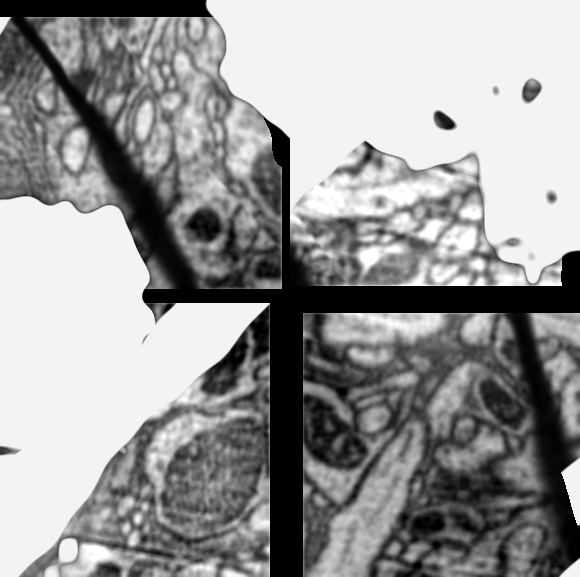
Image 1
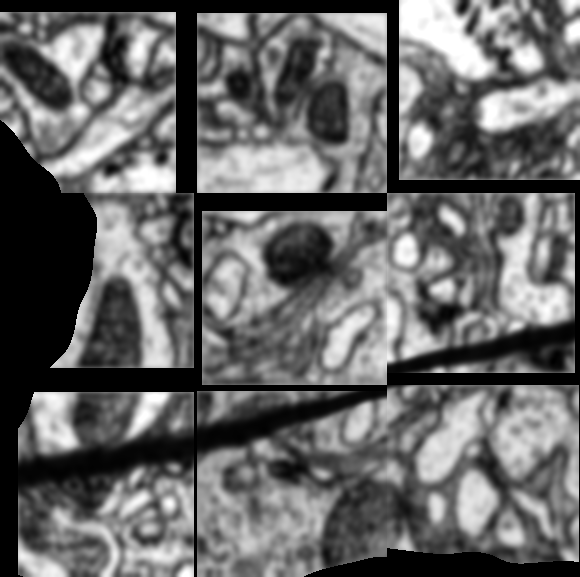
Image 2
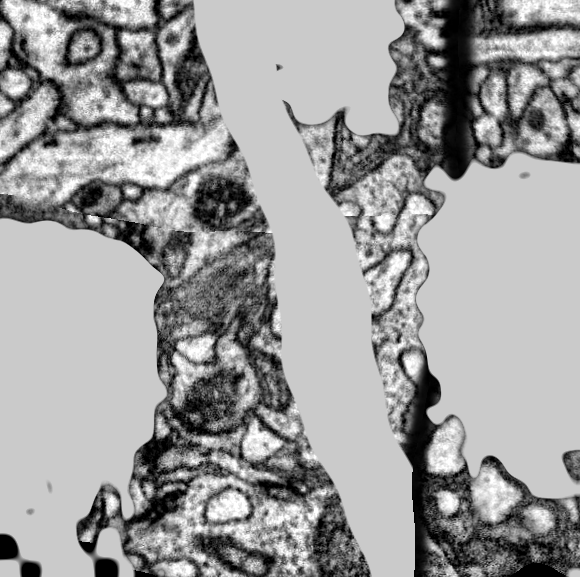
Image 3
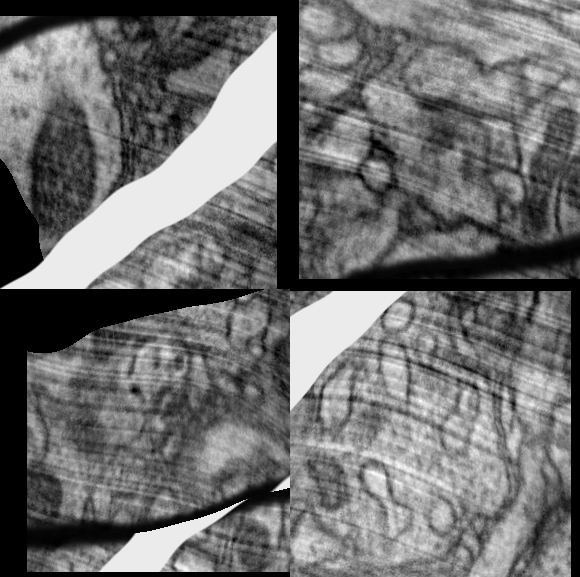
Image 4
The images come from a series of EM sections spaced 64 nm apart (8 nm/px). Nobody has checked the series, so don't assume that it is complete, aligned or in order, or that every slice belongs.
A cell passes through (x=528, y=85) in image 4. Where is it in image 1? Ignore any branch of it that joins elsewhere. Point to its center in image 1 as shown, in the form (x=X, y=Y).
(x=479, y=329)

